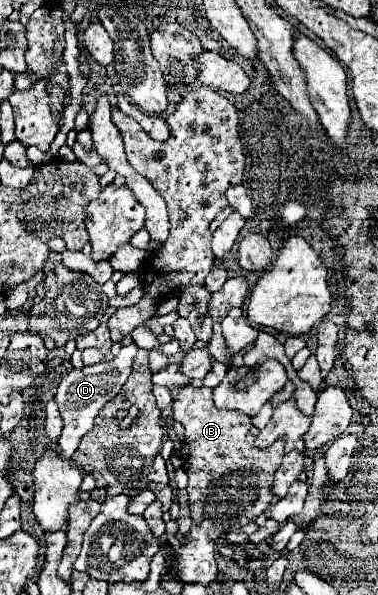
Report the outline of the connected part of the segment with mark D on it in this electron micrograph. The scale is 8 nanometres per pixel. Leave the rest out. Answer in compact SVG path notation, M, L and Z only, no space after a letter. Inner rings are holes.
M134 343L126 345L120 349L120 353L106 363L96 363L90 367L82 367L82 369L72 369L64 381L58 385L58 393L56 393L56 401L62 413L62 421L64 421L64 429L62 435L58 439L58 451L64 459L70 459L72 453L78 449L80 439L94 427L94 419L98 415L98 411L104 407L104 403L108 403L110 399L114 399L122 385L126 383L128 375L130 375L130 361L134 359L138 347Z

